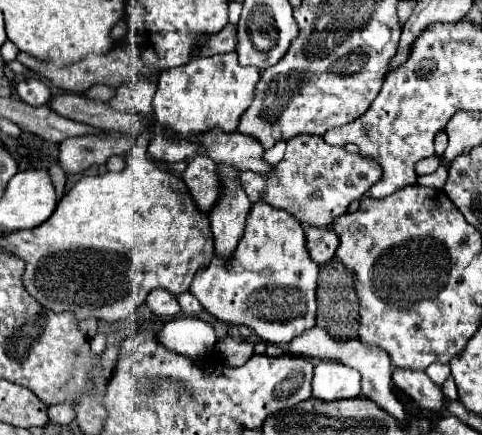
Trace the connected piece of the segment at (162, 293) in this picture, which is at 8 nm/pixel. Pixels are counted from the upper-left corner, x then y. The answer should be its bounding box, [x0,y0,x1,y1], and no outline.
[146,288,180,318]

